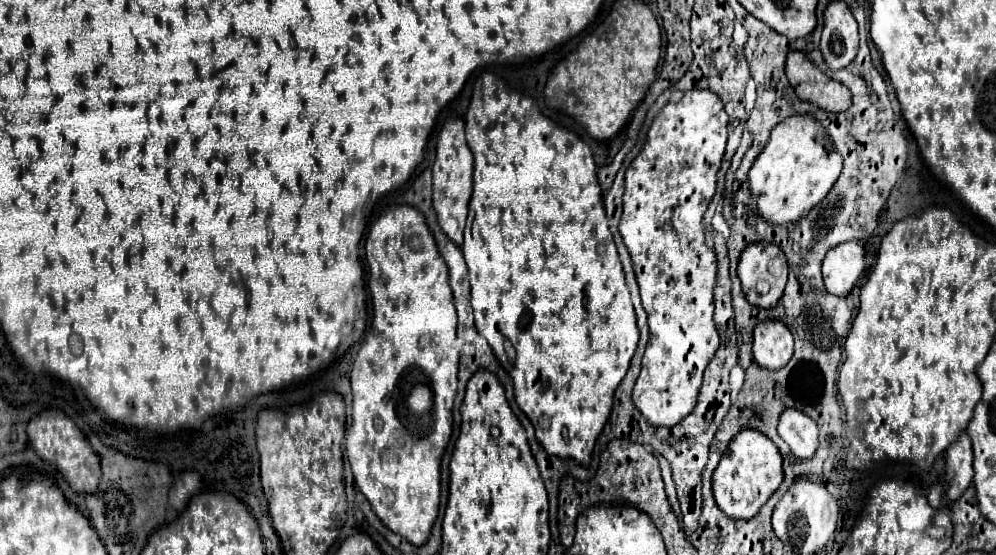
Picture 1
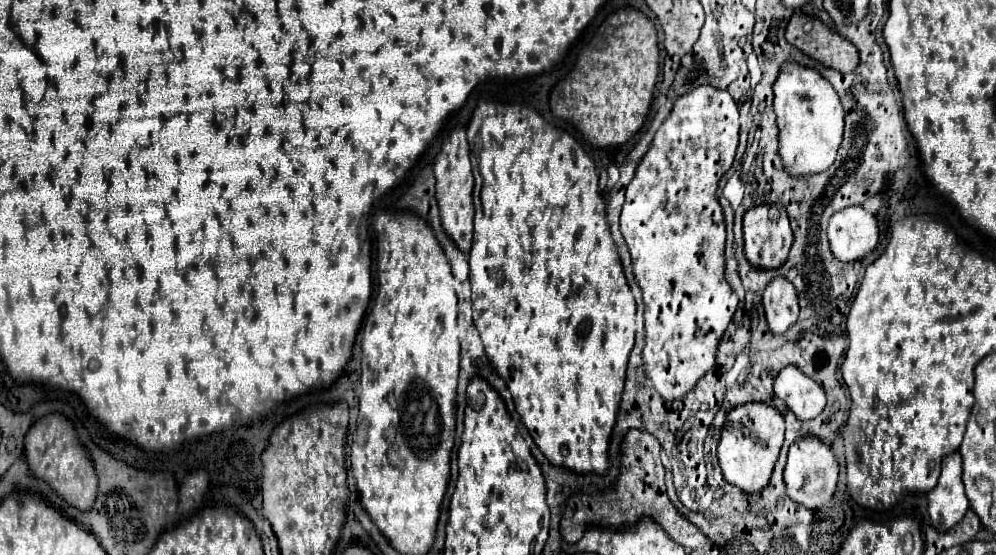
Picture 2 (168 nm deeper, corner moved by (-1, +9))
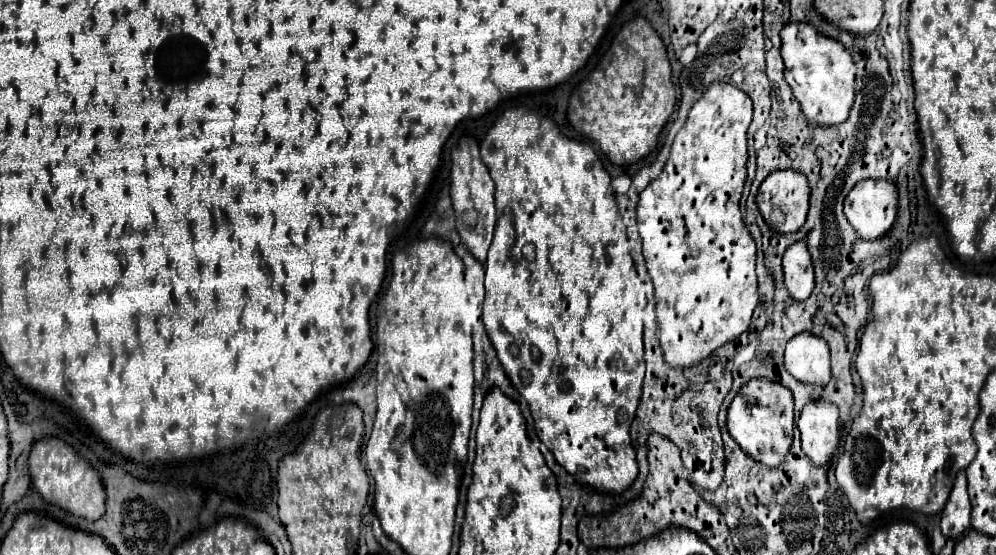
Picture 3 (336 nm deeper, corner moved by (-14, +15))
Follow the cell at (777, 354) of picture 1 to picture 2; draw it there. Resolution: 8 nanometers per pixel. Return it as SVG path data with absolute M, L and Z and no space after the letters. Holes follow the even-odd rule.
M776 278L764 290L762 306L766 312L768 328L774 336L782 336L798 320L798 298L794 286L786 278Z

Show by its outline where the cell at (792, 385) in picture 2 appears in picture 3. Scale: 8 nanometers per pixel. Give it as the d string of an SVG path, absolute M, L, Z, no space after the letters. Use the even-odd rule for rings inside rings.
M807 330L793 336L785 348L785 368L805 384L827 384L831 380L827 340Z

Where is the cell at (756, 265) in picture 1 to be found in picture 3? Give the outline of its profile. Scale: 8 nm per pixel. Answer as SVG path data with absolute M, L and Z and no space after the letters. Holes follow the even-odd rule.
M775 170L771 172L763 184L759 186L759 194L757 194L757 206L759 212L763 214L763 218L767 220L767 224L781 232L781 234L789 234L795 232L803 226L805 216L807 216L807 208L809 208L809 184L807 184L807 176L803 172L797 170Z

